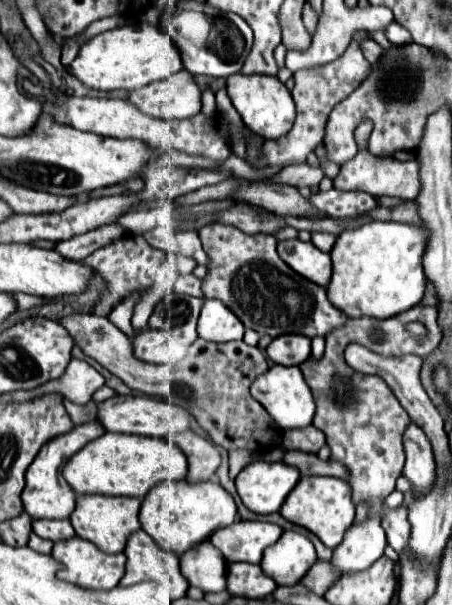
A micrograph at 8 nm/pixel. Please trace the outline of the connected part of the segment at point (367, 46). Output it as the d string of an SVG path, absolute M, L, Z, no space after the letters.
M364 38L362 42L360 42L360 48L362 48L362 52L366 54L366 60L372 64L372 62L376 62L380 56L382 56L382 46L378 46L372 38Z

